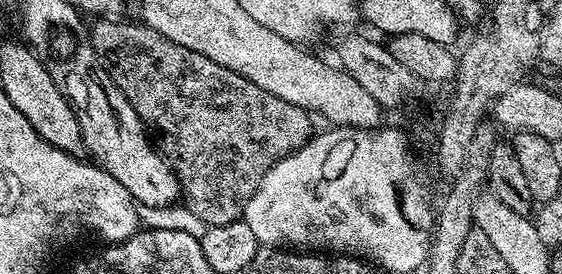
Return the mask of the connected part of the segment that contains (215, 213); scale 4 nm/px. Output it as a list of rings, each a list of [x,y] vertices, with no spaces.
[[[120,17],[97,18],[93,22],[96,24],[91,24],[90,27],[92,48],[100,58],[100,66],[114,81],[114,85],[118,85],[118,89],[122,89],[126,101],[130,101],[130,105],[134,107],[134,113],[138,113],[138,117],[144,123],[145,128],[154,135],[156,131],[157,136],[155,135],[155,138],[158,140],[158,150],[167,159],[172,170],[176,172],[176,179],[180,183],[183,206],[188,207],[189,211],[194,213],[194,217],[205,228],[230,225],[234,221],[243,219],[246,205],[250,201],[252,194],[258,189],[262,177],[266,177],[266,173],[275,163],[282,161],[288,155],[292,155],[298,149],[302,149],[308,143],[308,140],[312,138],[314,134],[314,128],[312,128],[313,116],[309,112],[302,110],[298,105],[290,105],[290,101],[282,101],[282,97],[274,97],[274,93],[266,93],[266,89],[254,85],[254,81],[250,81],[238,73],[210,61],[210,57],[202,57],[202,53],[194,53],[194,49],[186,49],[182,45],[162,37],[154,29],[145,27],[143,23],[139,21],[123,23],[122,20],[123,18]]]

